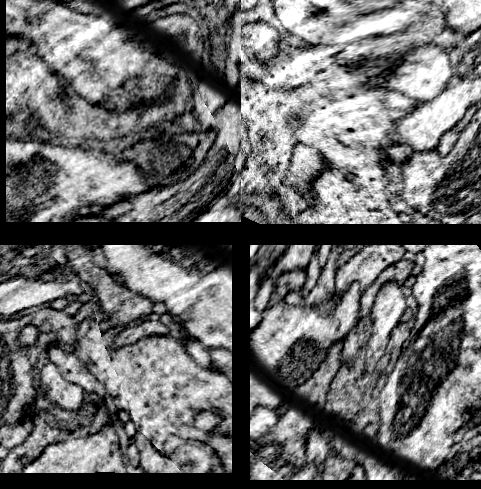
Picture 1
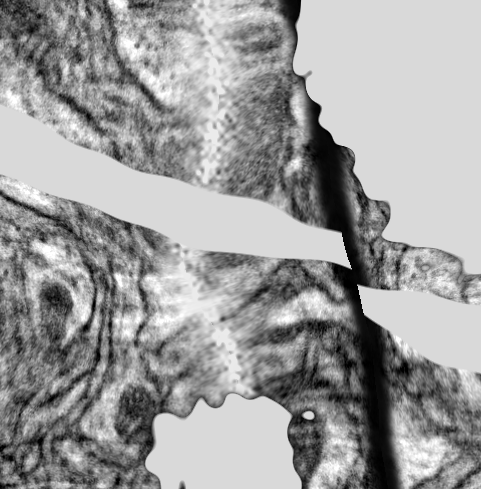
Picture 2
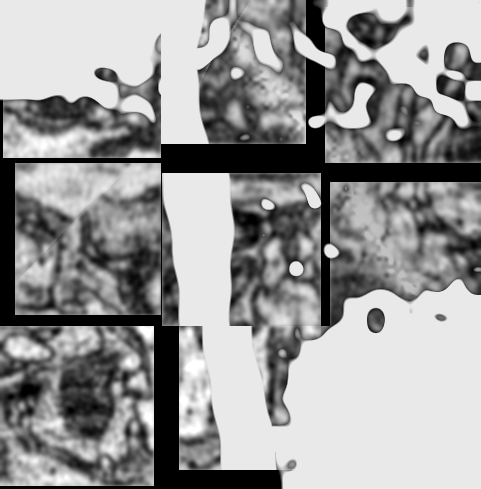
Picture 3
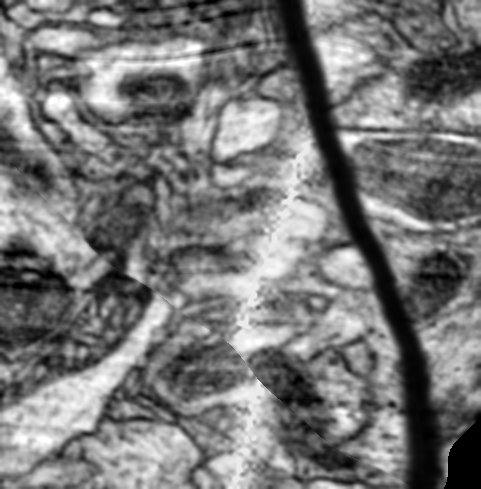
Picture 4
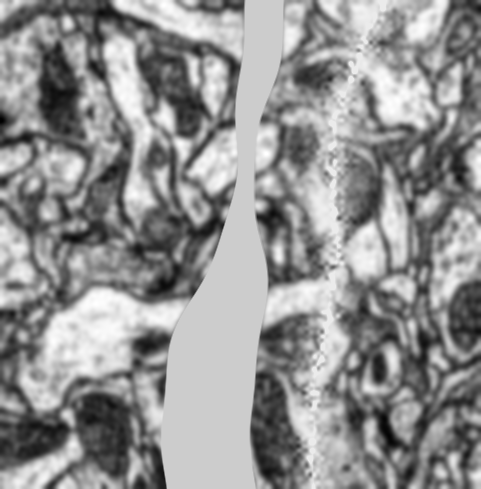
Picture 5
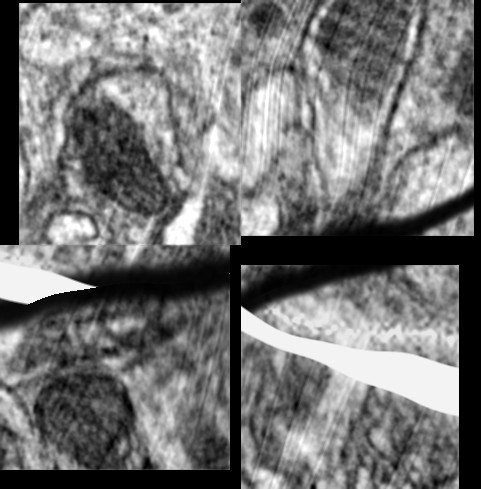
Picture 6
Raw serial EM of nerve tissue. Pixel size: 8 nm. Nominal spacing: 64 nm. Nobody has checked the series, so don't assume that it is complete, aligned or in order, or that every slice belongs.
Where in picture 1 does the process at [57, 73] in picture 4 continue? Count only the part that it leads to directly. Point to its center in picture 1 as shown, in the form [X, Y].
[296, 344]

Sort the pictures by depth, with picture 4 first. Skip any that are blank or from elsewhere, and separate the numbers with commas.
4, 6, 1, 2, 3, 5

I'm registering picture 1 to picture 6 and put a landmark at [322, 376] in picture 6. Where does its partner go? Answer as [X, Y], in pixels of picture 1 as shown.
[303, 342]

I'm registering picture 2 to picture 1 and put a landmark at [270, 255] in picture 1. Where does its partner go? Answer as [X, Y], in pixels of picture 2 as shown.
[40, 440]

